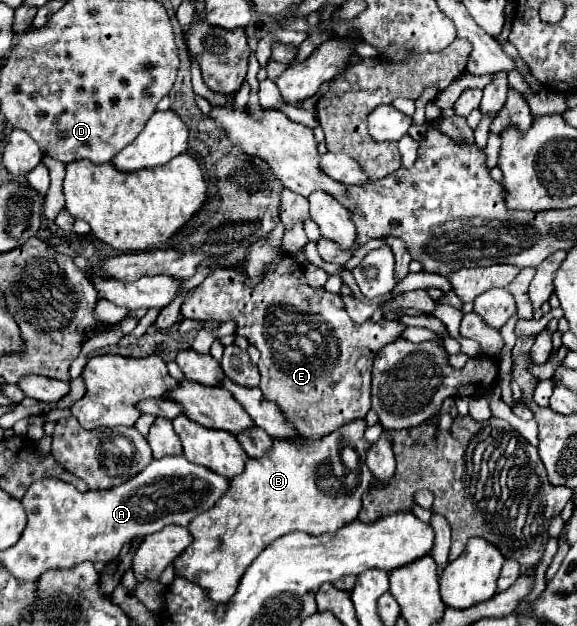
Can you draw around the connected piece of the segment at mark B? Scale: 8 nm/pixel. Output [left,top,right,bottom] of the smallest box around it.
[174,420,374,602]

